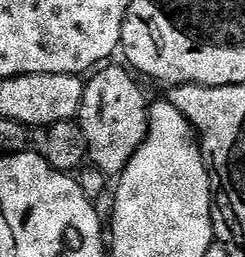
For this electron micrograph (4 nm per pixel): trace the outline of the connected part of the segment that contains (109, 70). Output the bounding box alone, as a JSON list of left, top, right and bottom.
[78,65,150,177]

